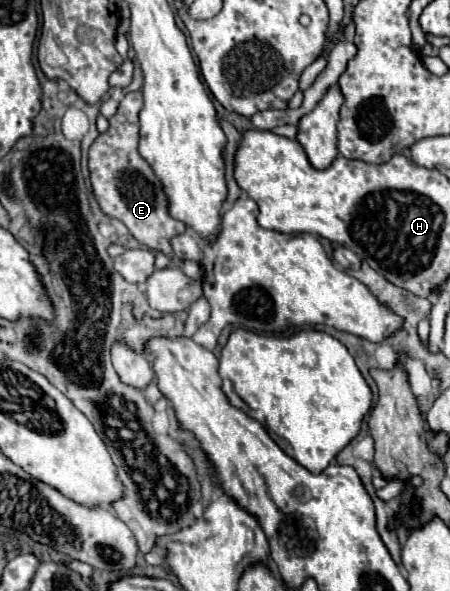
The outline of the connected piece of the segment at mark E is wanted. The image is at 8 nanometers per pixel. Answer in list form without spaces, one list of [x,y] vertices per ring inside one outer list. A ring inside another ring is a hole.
[[[126,93],[118,105],[116,115],[110,119],[110,129],[90,145],[90,181],[92,193],[104,215],[122,221],[134,239],[148,249],[164,253],[174,267],[182,267],[170,247],[170,237],[186,231],[186,225],[176,221],[168,213],[168,201],[162,189],[162,183],[150,169],[150,165],[138,153],[138,113],[142,109],[142,93]]]

